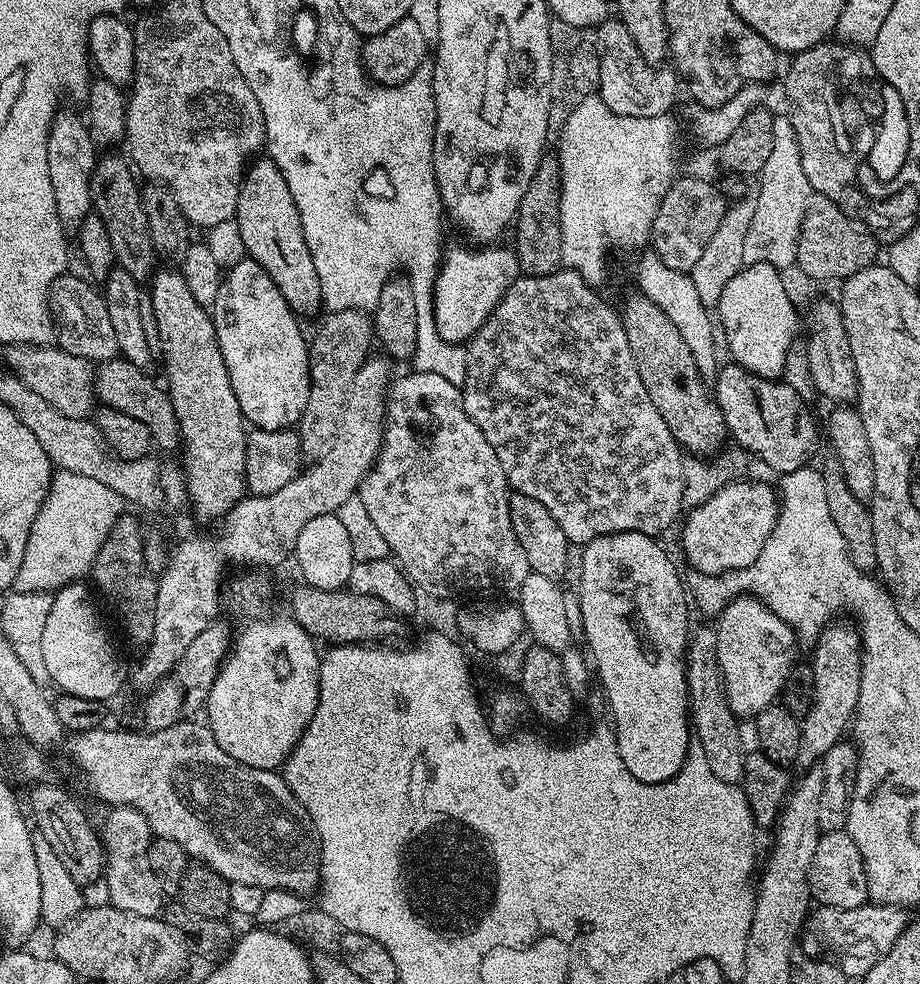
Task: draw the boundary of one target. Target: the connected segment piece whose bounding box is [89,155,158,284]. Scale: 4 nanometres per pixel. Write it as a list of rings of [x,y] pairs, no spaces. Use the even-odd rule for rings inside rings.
[[[118,156],[99,157],[97,164],[93,168],[92,175],[89,177],[91,182],[91,196],[93,211],[95,215],[103,221],[107,228],[107,233],[110,236],[110,244],[113,252],[113,259],[117,262],[119,267],[130,272],[131,276],[135,278],[139,284],[147,283],[156,266],[155,260],[158,260],[158,254],[153,246],[152,239],[149,236],[149,227],[146,224],[146,214],[143,213],[141,204],[140,184],[136,182],[137,177],[131,168],[131,165],[125,162]]]

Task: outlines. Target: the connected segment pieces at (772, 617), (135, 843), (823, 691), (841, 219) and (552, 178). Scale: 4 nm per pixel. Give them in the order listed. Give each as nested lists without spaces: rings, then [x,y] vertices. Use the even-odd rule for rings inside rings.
[[[749,595],[732,600],[719,613],[719,620],[720,624],[715,625],[718,638],[716,661],[724,683],[726,702],[737,718],[754,718],[771,704],[777,703],[784,691],[784,683],[797,663],[796,632],[763,602]]]
[[[112,806],[107,811],[102,829],[106,855],[102,884],[108,887],[107,903],[118,910],[126,910],[126,914],[159,917],[164,911],[166,897],[162,886],[158,886],[158,878],[154,878],[154,870],[150,870],[148,851],[154,839],[152,828],[136,808]]]
[[[832,622],[821,631],[820,639],[815,641],[816,653],[812,656],[810,667],[814,678],[814,694],[810,710],[800,720],[800,758],[799,763],[812,766],[823,761],[827,752],[835,744],[845,739],[844,731],[849,731],[858,706],[860,689],[860,657],[862,641],[855,631],[844,624]]]
[[[815,194],[808,199],[796,243],[795,267],[801,268],[810,279],[843,282],[858,274],[858,270],[871,266],[877,259],[876,251],[876,239],[855,224],[837,201]]]
[[[548,154],[541,159],[539,166],[536,167],[536,173],[530,182],[530,186],[526,190],[526,194],[522,194],[522,202],[520,203],[519,210],[516,212],[514,221],[514,232],[516,228],[514,251],[520,263],[520,271],[523,275],[549,276],[551,272],[561,271],[563,260],[561,251],[561,223],[559,222],[559,196],[560,162],[555,155]]]

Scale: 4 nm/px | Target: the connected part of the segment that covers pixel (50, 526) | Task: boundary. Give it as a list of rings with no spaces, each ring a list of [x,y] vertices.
[[[53,471],[48,493],[34,518],[34,526],[26,542],[26,554],[22,554],[22,566],[18,566],[15,591],[55,593],[64,585],[87,577],[92,571],[92,563],[102,542],[106,542],[114,522],[122,515],[125,508],[125,501],[120,498],[119,494],[109,486],[104,486],[99,480],[86,478],[80,473]]]

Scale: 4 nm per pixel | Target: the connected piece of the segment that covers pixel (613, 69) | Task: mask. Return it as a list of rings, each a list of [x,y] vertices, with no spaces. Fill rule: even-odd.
[[[619,18],[607,19],[599,25],[600,90],[598,95],[606,106],[618,115],[630,118],[650,118],[667,113],[676,100],[678,76],[671,67],[653,66],[640,55],[638,46]]]

